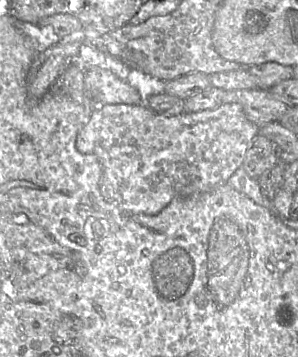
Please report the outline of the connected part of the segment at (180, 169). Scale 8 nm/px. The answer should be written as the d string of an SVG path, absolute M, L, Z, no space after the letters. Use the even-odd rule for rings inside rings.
M238 103L222 104L214 110L204 110L193 113L182 113L173 117L165 117L156 114L150 110L145 104L127 105L115 104L97 106L93 111L89 122L80 131L76 139L76 148L82 154L94 154L102 166L102 177L100 180L100 192L103 198L121 210L134 213L156 215L162 211L174 198L187 197L204 192L211 191L228 182L233 173L240 167L246 157L246 152L251 146L255 137L259 134L260 127L251 122L245 115L243 107Z

